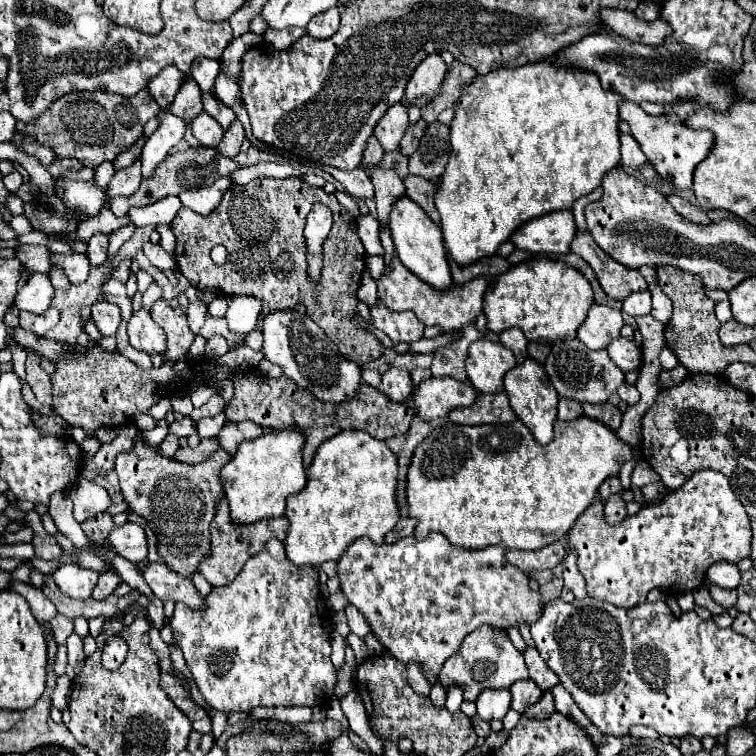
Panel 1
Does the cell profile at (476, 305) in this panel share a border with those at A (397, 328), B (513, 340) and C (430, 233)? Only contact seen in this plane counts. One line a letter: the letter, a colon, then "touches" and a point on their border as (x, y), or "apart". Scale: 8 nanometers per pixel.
A: touches (402, 311)
B: apart
C: touches (418, 276)

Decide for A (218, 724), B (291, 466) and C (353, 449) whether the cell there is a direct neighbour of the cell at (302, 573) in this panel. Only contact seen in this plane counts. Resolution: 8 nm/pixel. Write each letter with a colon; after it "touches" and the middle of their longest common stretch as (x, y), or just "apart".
A: touches (218, 710)
B: apart
C: touches (293, 562)

